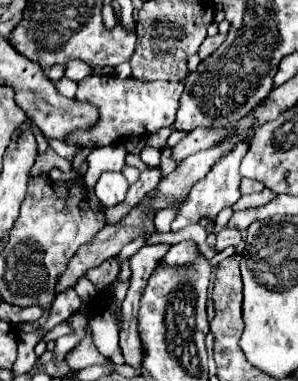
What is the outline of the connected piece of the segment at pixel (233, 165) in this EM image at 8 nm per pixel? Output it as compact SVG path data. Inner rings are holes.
M241 140L241 144L237 144L233 150L229 150L225 156L221 156L221 160L217 160L217 164L213 164L213 168L209 170L209 176L205 176L205 180L199 180L195 186L193 186L193 192L189 192L189 196L185 198L185 202L179 204L179 212L173 220L173 232L189 226L189 224L199 224L199 220L207 218L209 220L209 226L207 230L213 232L213 226L215 226L215 218L217 214L227 208L227 206L233 206L239 198L241 198L241 172L239 172L239 164L241 164L241 158L245 156L245 152L249 150L249 140Z

